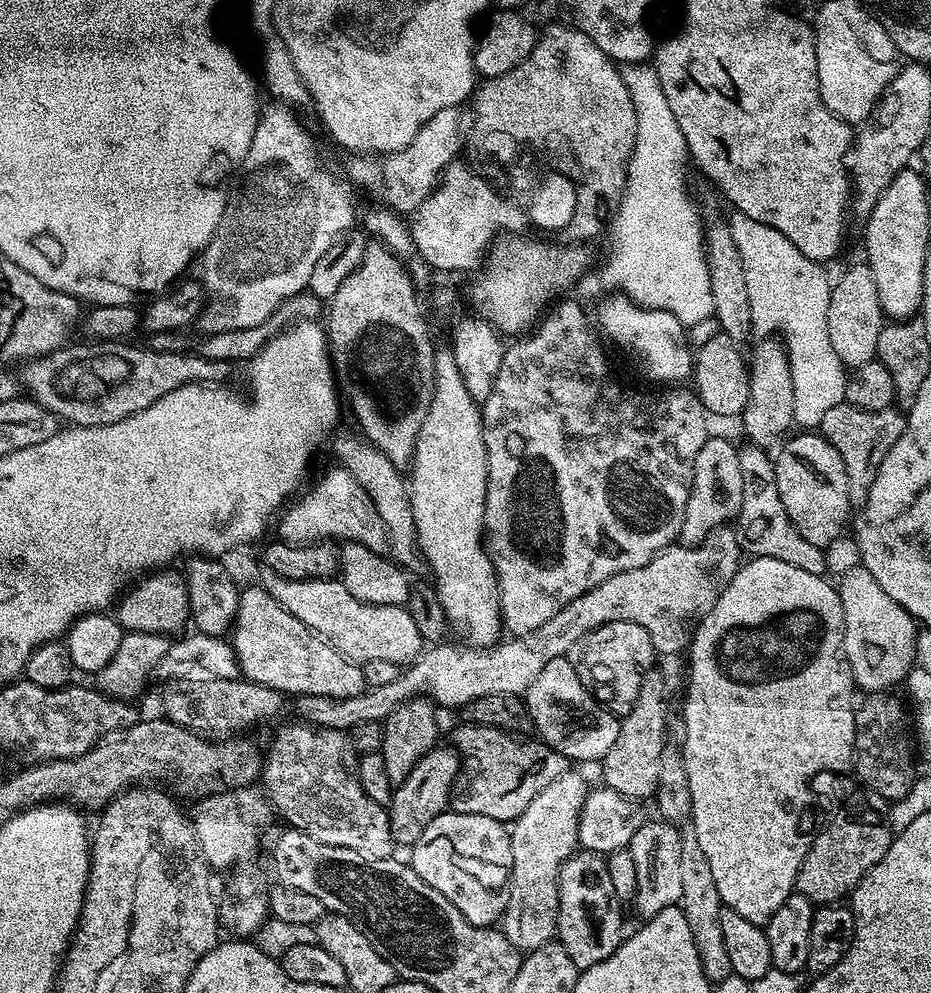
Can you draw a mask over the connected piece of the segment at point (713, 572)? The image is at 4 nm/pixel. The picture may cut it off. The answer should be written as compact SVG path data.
M725 526L714 530L698 546L689 546L682 543L671 544L664 548L646 566L638 566L638 570L630 570L622 574L614 574L614 578L606 578L594 590L574 598L570 606L562 606L550 622L538 626L538 630L530 630L530 634L512 636L503 642L497 642L490 648L474 648L463 642L448 644L449 642L436 642L425 647L415 660L411 661L394 682L386 686L365 687L362 694L354 694L354 698L330 698L329 696L297 696L296 712L305 724L315 724L318 728L338 728L352 730L355 724L371 726L376 721L385 721L389 714L406 700L412 697L426 696L432 703L441 708L463 709L470 702L482 698L486 694L510 694L520 696L528 691L530 682L542 674L542 670L551 660L559 656L567 656L569 650L578 642L578 638L585 636L590 630L602 626L606 622L621 620L622 622L638 622L646 634L650 634L650 642L656 647L661 657L672 656L689 645L690 633L694 625L700 621L718 602L722 590L734 578L742 563L742 545L740 537L731 527Z

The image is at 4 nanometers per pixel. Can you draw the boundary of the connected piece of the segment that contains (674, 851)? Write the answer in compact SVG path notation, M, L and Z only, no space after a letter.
M663 818L649 819L630 838L627 852L634 858L636 895L634 905L640 918L658 914L662 910L679 905L682 898L682 878L678 860L682 858L682 832L677 825L669 824Z

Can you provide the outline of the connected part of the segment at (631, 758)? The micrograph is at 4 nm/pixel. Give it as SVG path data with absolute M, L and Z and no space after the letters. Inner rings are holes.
M654 666L642 678L642 686L638 689L638 698L634 698L634 706L620 720L618 738L614 746L610 746L610 754L606 754L602 761L604 767L603 783L613 788L623 796L629 796L631 800L644 802L644 799L655 797L658 786L657 770L662 762L662 750L666 747L664 731L668 728L668 704L664 701L664 676L659 672L659 667Z

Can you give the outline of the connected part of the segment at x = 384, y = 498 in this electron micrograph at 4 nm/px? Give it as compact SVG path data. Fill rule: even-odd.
M337 435L331 441L332 448L341 465L347 468L350 475L358 478L358 482L370 494L382 522L386 526L386 534L390 545L391 555L395 563L405 569L412 570L418 560L418 545L416 543L416 526L414 524L414 506L412 505L412 493L407 479L402 477L401 469L396 468L386 454L378 451L374 445L367 440L356 436ZM336 440L336 441L335 441ZM393 552L393 553L392 553ZM396 555L396 556L395 556Z

